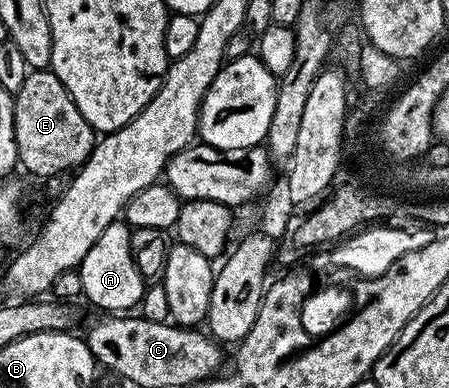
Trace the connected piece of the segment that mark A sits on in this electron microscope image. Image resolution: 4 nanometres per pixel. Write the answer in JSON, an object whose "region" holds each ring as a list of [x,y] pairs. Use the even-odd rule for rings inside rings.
{"region":[[[123,219],[114,221],[110,226],[106,226],[106,230],[102,230],[102,238],[98,238],[94,246],[90,246],[90,254],[86,254],[78,269],[80,284],[84,287],[89,302],[104,308],[100,310],[108,314],[127,313],[135,309],[132,307],[144,296],[146,282],[132,261],[131,237],[132,228]]]}

